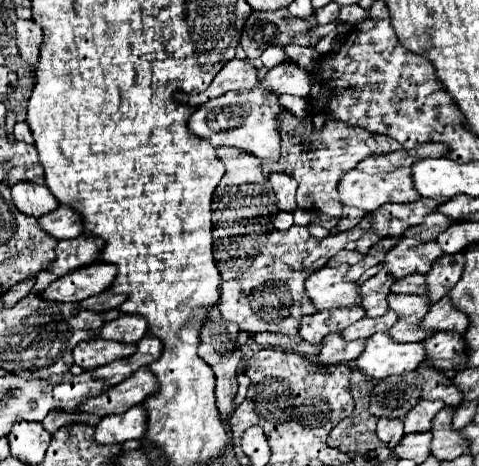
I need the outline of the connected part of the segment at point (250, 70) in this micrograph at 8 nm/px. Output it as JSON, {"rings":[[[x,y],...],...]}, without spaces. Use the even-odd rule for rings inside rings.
{"rings":[[[232,59],[228,61],[222,71],[214,77],[214,81],[210,83],[210,87],[200,93],[200,95],[184,95],[184,93],[178,93],[178,101],[186,103],[186,105],[192,105],[192,107],[198,107],[214,97],[220,97],[224,95],[226,91],[240,91],[240,89],[252,89],[258,85],[258,71],[252,63],[248,61],[240,61],[240,59]]]}

